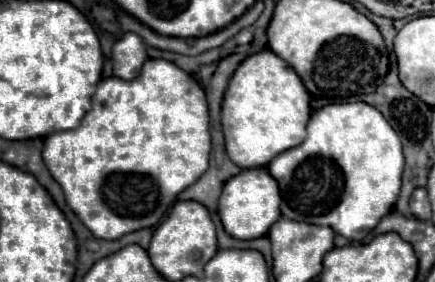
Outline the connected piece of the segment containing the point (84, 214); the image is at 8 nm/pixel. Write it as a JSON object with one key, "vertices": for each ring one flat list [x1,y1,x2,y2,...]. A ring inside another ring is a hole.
{"vertices":[[149,58,143,64,143,70,137,78,133,80,121,80,121,78,103,78,97,84,97,90,93,94,93,106,91,110,85,114,83,122,79,128,75,130,67,130,67,132,53,132,45,138,45,148,43,148,43,160,45,166,49,168,51,176,59,182,59,186,65,192,65,200,69,204,69,208,79,216,79,220,97,236,103,240,117,240,123,234,141,230,141,228,151,228,157,226,159,220,165,216,165,212,169,210,169,206,177,200,179,192,183,192,187,186,191,186,209,166,209,152,211,152,211,136,209,136,209,106,207,106,207,94,201,88,201,84,197,84,197,80,193,80,193,76,189,76,185,70,181,70,177,64,169,62,169,60,159,60,159,58]]}

